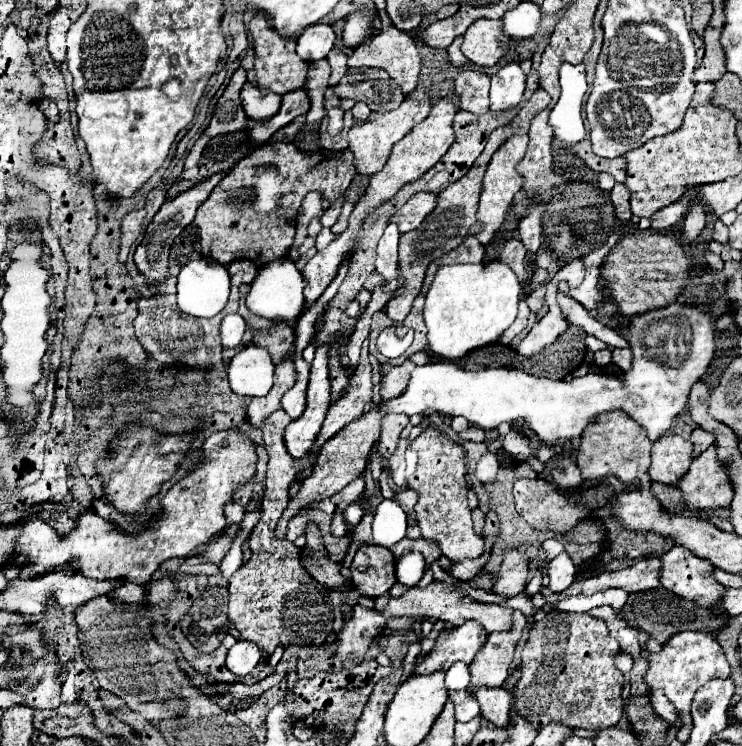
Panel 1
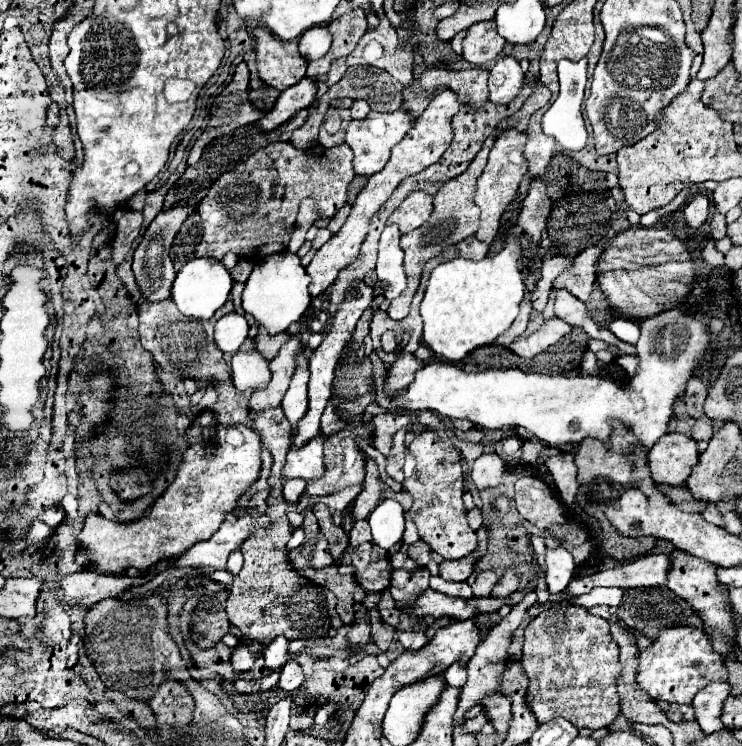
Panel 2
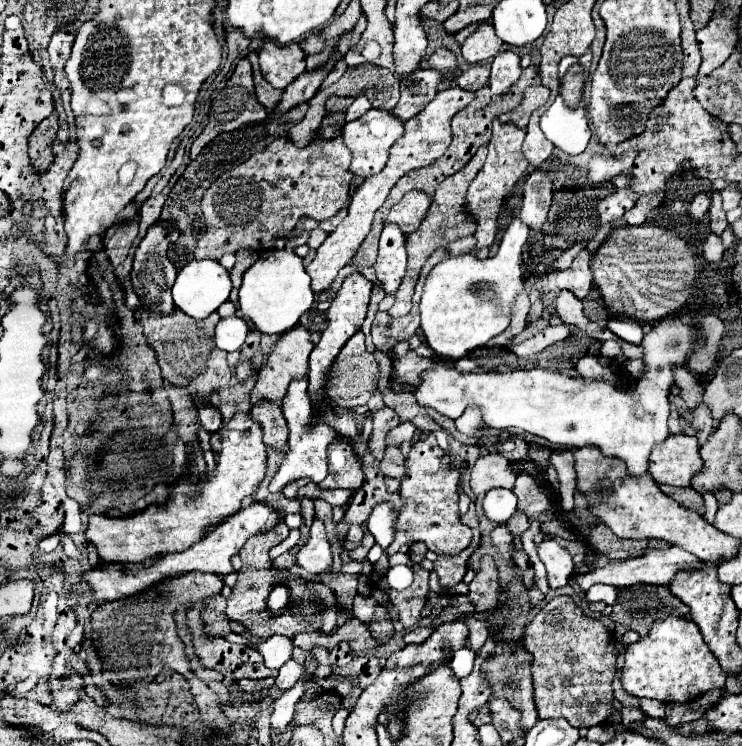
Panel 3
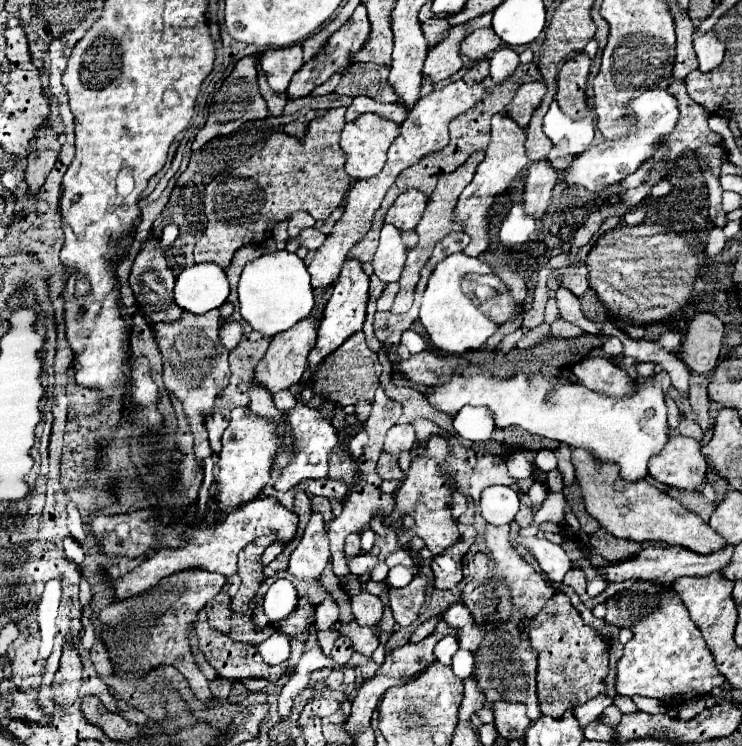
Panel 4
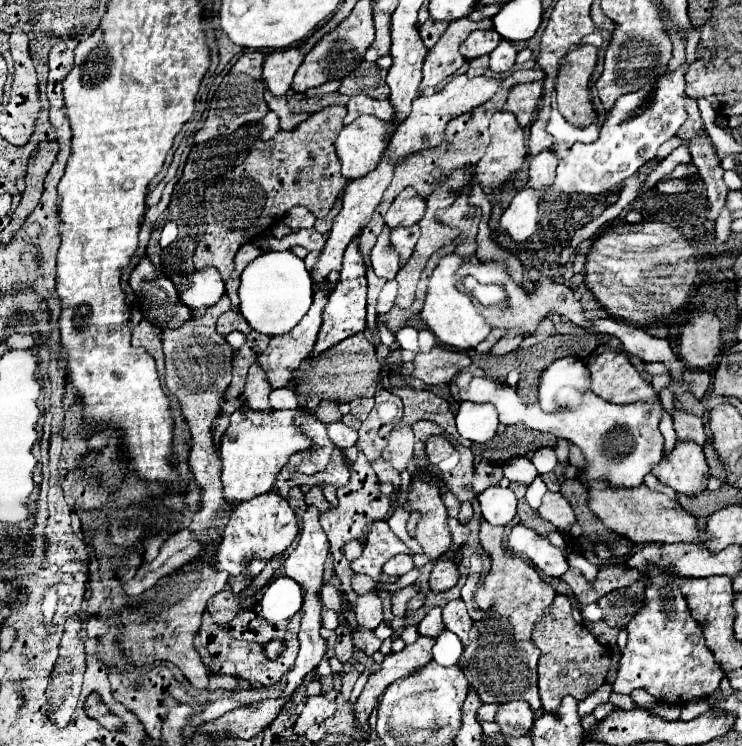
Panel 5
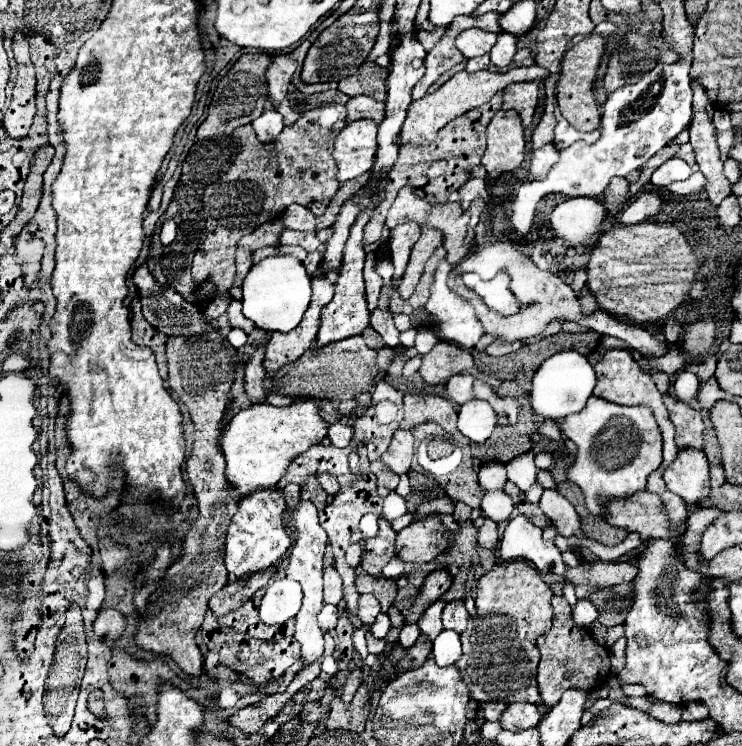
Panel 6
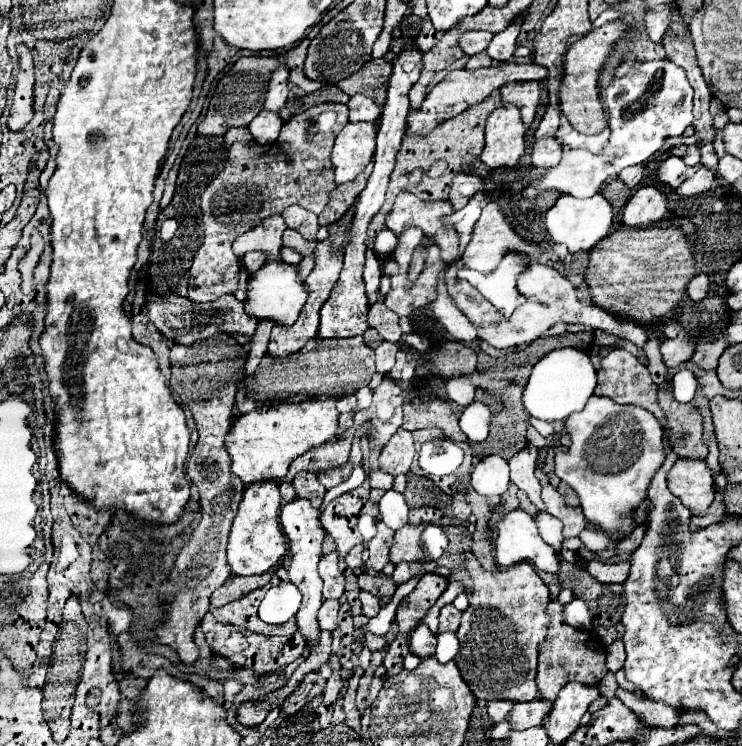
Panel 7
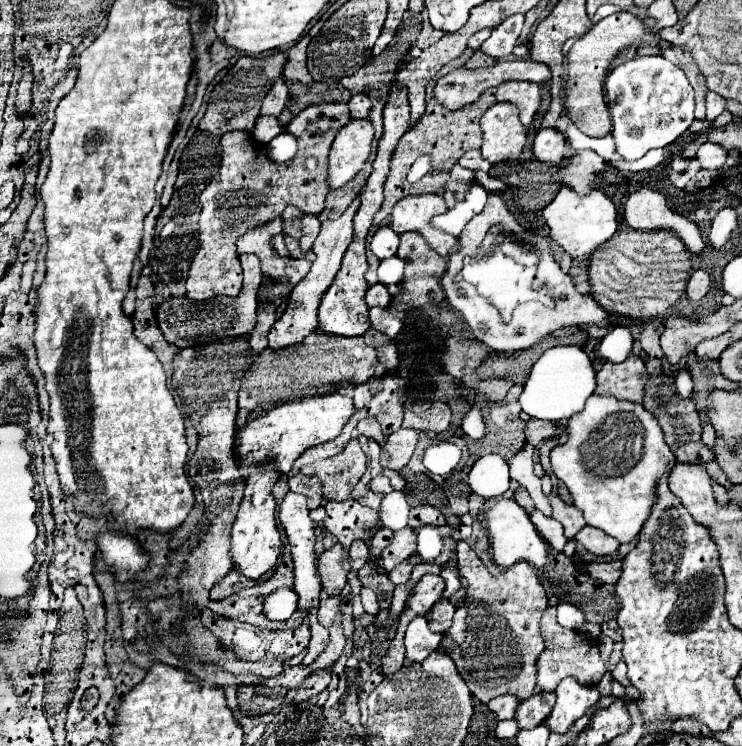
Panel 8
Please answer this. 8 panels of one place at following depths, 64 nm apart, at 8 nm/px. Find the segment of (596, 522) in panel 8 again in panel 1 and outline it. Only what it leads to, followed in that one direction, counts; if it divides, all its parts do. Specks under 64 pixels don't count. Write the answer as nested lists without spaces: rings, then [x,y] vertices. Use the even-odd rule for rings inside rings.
[[[680,302],[646,312],[630,320],[632,336],[628,344],[634,352],[632,370],[622,376],[588,372],[582,378],[552,380],[526,374],[522,370],[486,368],[470,372],[454,362],[430,362],[416,366],[404,394],[380,408],[382,414],[402,412],[406,416],[434,410],[444,416],[464,416],[472,426],[494,430],[502,422],[524,422],[538,438],[556,446],[562,440],[582,436],[586,426],[602,412],[622,410],[638,422],[650,442],[658,440],[672,424],[674,416],[688,404],[688,392],[706,372],[716,344],[712,318]]]

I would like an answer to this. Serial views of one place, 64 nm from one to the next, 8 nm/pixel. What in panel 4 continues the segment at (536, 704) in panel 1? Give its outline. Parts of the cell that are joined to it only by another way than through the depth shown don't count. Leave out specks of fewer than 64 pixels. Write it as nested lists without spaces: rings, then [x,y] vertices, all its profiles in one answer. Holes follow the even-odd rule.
[[[562,592],[538,612],[528,626],[528,638],[538,652],[538,700],[544,716],[560,718],[568,706],[584,704],[600,692],[606,692],[604,680],[608,674],[608,642],[586,626],[580,614],[572,608],[570,598]]]

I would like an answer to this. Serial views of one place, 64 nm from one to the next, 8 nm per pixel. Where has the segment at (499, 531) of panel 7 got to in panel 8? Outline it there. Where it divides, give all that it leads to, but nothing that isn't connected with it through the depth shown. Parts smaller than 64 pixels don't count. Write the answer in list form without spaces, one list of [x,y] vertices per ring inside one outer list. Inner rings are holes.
[[[496,498],[496,500],[486,504],[482,516],[484,516],[484,528],[486,528],[488,538],[490,538],[492,558],[494,558],[494,562],[498,566],[510,568],[512,564],[522,562],[522,560],[530,562],[536,568],[546,566],[546,546],[544,546],[544,540],[540,538],[538,530],[530,522],[530,516],[526,514],[526,510],[520,504],[516,504],[516,500]]]

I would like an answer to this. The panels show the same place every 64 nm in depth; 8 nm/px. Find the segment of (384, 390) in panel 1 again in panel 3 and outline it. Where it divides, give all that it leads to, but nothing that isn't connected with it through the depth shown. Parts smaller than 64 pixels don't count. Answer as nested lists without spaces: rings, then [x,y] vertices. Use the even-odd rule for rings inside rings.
[[[410,350],[406,356],[394,360],[394,374],[392,376],[396,382],[418,386],[422,380],[422,372],[426,372],[434,366],[436,366],[436,362],[432,358],[422,358]]]

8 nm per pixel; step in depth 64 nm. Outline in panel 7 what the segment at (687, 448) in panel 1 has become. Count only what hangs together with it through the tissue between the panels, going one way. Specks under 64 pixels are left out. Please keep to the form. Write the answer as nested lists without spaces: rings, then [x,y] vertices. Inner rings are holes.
[[[678,460],[668,472],[668,488],[694,516],[706,514],[714,500],[712,472],[704,460]]]

